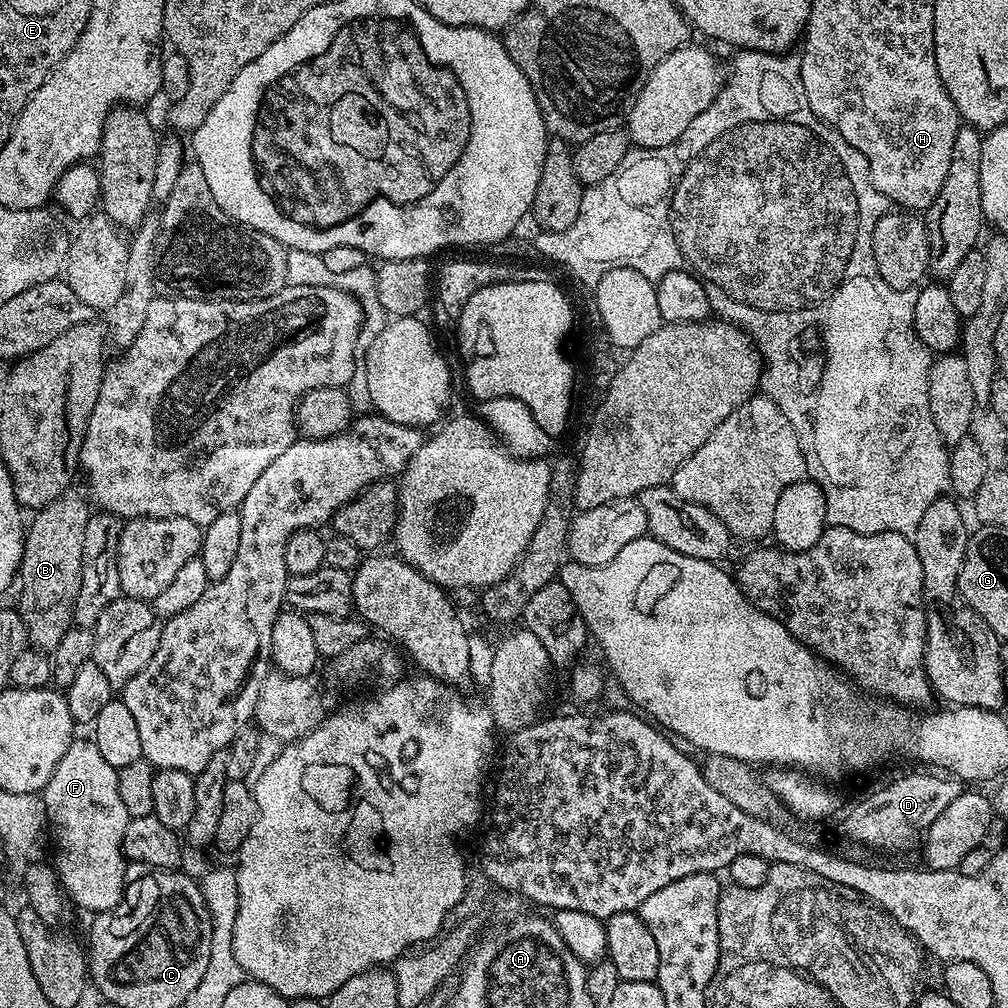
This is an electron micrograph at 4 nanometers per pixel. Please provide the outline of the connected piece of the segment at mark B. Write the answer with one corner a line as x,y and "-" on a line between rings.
79,487
65,490
50,506
39,509
27,525
24,534
24,553
20,559
18,588
20,584
20,604
18,611
28,627
28,643
38,652
51,654
62,642
66,630
74,626
76,599
82,582
82,534
90,515
90,500

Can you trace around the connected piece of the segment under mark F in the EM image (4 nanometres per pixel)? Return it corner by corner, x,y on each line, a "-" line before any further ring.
76,738
62,754
62,762
54,766
54,774
50,774
50,782
42,793
46,820
56,827
56,844
60,847
55,868
60,886
67,899
85,908
88,914
117,908
126,887
122,838
130,817
118,794
116,770
102,758
92,738

